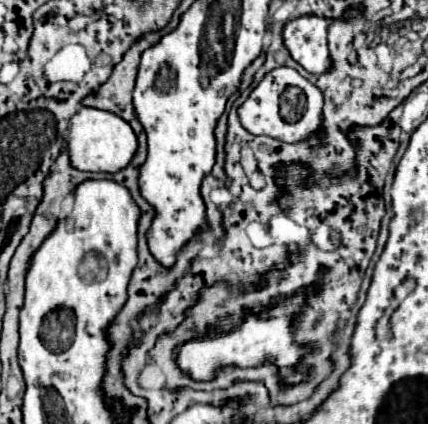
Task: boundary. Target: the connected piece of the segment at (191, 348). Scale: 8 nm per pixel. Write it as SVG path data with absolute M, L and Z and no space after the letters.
M309 288L299 290L293 298L281 302L277 308L273 308L269 312L263 312L259 316L251 316L251 314L245 316L243 324L237 326L229 334L225 334L223 330L215 330L209 336L205 336L203 340L193 340L193 342L181 346L177 364L185 372L189 372L195 380L209 380L209 378L213 378L215 370L223 364L237 364L241 368L247 368L247 366L259 366L265 358L273 358L273 360L277 360L279 370L283 370L283 380L287 380L287 384L295 384L295 382L303 380L303 374L299 372L299 364L305 354L305 348L299 348L293 342L291 320L293 320L293 314L303 308L307 290Z

